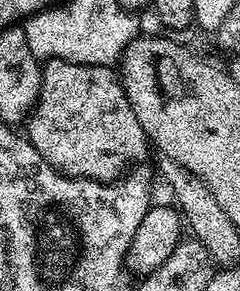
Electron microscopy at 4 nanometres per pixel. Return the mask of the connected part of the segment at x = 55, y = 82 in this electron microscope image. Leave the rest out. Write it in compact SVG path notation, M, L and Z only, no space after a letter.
M50 59L40 71L40 95L26 119L26 137L59 174L68 178L93 178L114 182L129 169L128 162L140 164L150 151L150 141L126 100L120 75L111 66L68 63Z

